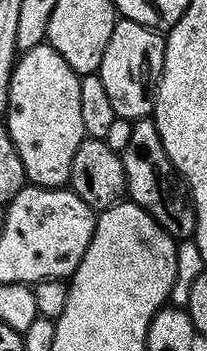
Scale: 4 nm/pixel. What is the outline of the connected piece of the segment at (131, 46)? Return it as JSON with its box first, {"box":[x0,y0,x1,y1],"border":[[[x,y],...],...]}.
{"box":[96,18,166,122],"border":[[[125,18],[115,23],[112,38],[108,38],[108,47],[104,50],[104,62],[100,62],[96,74],[104,82],[117,119],[133,122],[147,119],[153,113],[165,49],[166,41],[155,29]]]}

